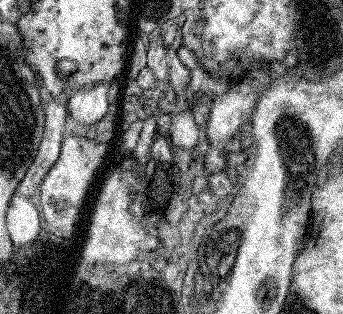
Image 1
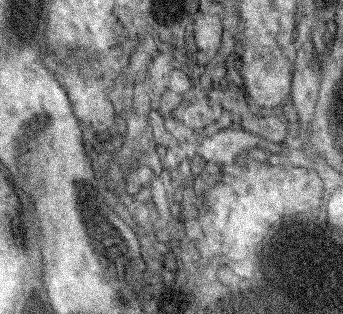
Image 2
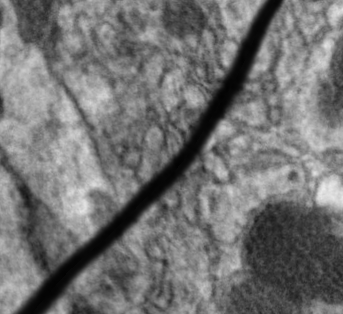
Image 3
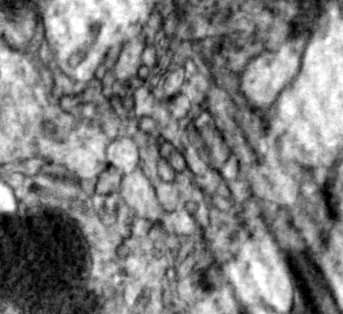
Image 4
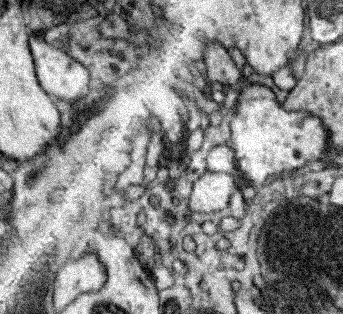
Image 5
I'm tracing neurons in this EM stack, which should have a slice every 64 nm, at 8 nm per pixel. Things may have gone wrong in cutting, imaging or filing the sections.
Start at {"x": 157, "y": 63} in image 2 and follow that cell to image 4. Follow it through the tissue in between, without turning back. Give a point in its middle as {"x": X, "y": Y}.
{"x": 196, "y": 87}

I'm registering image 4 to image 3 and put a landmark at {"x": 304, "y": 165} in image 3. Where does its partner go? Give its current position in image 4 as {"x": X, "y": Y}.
{"x": 23, "y": 176}

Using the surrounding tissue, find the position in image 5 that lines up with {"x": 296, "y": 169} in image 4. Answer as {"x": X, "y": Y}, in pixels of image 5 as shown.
{"x": 42, "y": 176}

